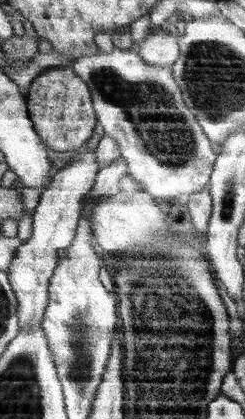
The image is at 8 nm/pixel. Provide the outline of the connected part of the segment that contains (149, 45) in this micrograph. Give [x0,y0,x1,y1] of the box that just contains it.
[138,25,178,67]

